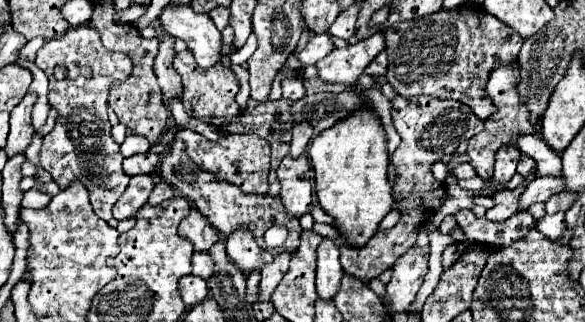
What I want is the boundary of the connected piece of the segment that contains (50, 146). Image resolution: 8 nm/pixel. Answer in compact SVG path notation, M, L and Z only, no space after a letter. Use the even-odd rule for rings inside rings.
M78 26L78 30L70 28L64 38L56 38L46 42L36 56L36 66L48 72L50 106L58 108L56 126L50 134L44 136L44 144L40 150L40 164L48 170L58 182L60 190L70 186L74 178L80 178L88 192L94 212L102 220L112 218L112 206L124 194L128 186L128 176L122 170L124 156L120 154L120 146L110 136L108 122L108 88L112 82L126 78L132 70L130 58L120 52L106 52L98 38L98 32L86 26ZM54 66L64 66L68 70L62 82L54 82L52 70Z

